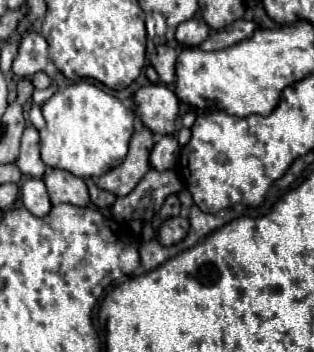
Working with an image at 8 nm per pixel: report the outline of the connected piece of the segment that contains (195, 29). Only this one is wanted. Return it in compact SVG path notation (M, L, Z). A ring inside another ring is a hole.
M195 16L177 26L175 38L183 46L199 46L201 42L205 42L209 38L209 26L203 22L201 16Z

